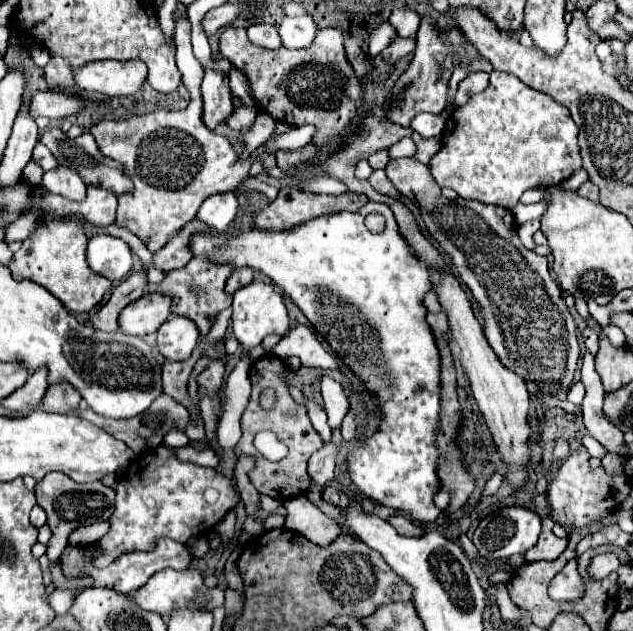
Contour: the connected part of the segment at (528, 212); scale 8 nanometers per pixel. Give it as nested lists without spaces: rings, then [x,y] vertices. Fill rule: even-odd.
[[[517,203],[511,213],[515,215],[515,221],[521,225],[521,223],[527,223],[531,219],[539,219],[545,211],[545,203],[535,203],[535,205],[523,205],[523,203]]]

